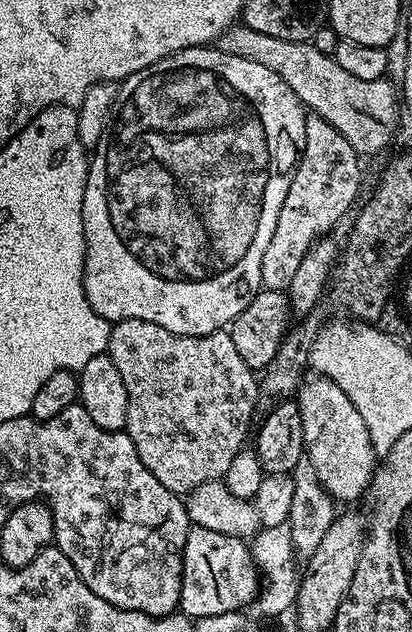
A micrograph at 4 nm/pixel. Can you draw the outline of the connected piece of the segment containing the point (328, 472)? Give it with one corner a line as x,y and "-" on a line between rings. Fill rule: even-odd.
305,377
294,401
302,412
306,456
310,464
314,464
318,480
322,480
326,492
337,503
354,501
363,490
365,493
369,489
372,473
378,465
366,420
362,420
358,408
350,404
350,396
328,378

